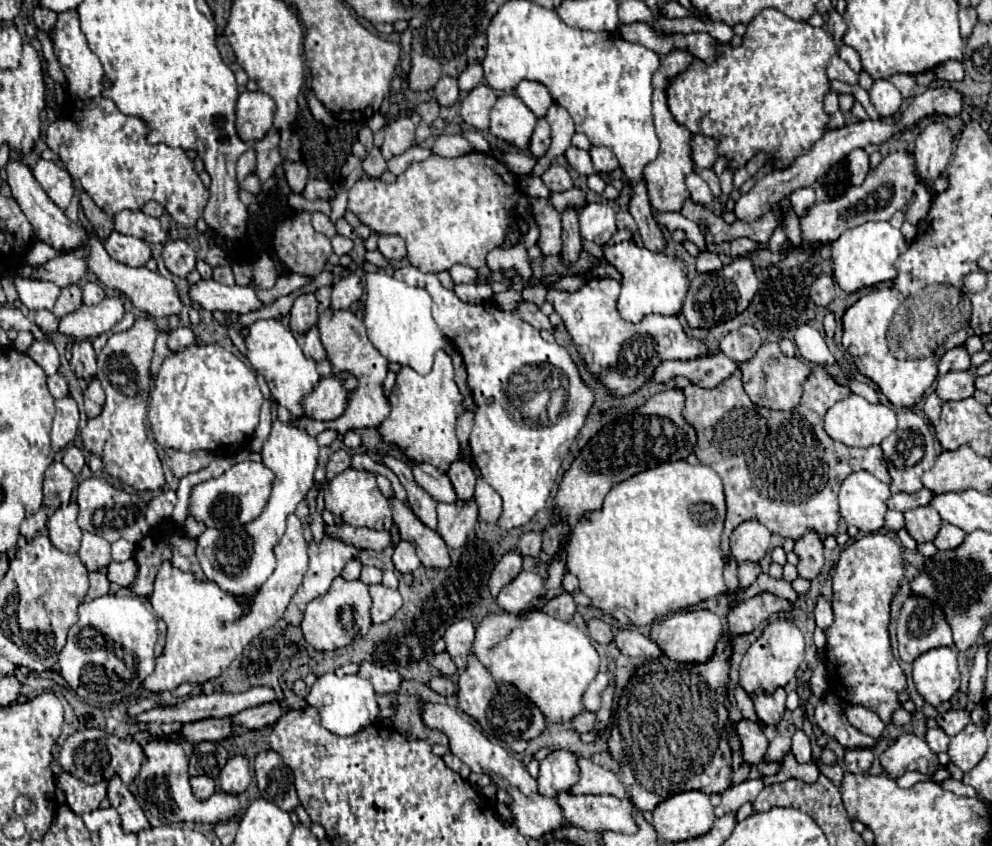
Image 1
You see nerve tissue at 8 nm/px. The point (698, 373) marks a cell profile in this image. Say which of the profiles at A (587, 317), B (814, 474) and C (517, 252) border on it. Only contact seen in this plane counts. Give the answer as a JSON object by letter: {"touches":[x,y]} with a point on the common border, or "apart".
{"A":{"touches":[681,360]},"B":{"touches":[714,386]},"C":"apart"}

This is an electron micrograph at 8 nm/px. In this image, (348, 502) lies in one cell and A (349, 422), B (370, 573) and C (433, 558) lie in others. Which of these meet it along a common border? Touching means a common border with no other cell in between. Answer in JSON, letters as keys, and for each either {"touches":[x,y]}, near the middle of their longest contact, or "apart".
{"A":"apart","B":"apart","C":{"touches":[390,511]}}

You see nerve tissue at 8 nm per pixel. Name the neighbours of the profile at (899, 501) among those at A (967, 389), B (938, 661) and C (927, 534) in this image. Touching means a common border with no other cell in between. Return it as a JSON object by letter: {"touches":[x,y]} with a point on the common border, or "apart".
{"A":"apart","B":"apart","C":{"touches":[915,508]}}

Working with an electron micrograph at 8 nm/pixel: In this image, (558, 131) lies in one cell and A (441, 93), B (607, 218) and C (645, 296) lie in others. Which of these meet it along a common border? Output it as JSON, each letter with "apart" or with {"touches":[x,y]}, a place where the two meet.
{"A":"apart","B":"apart","C":"apart"}

